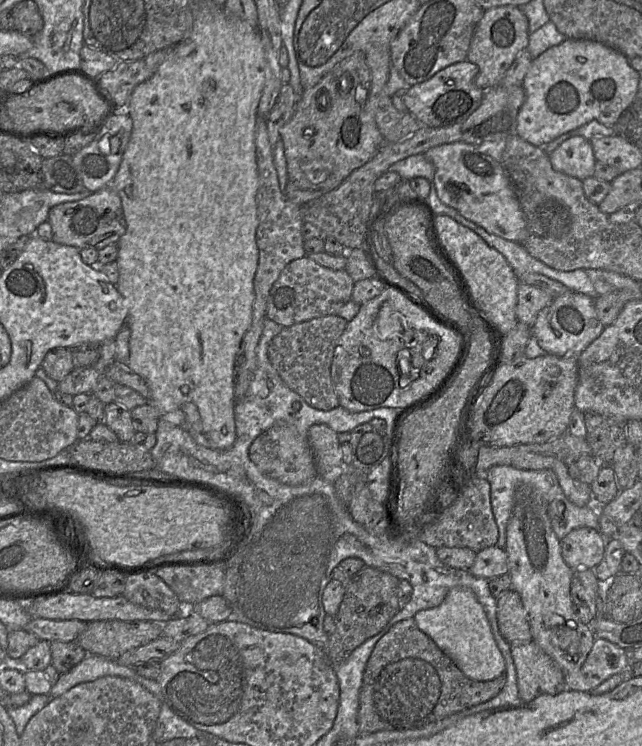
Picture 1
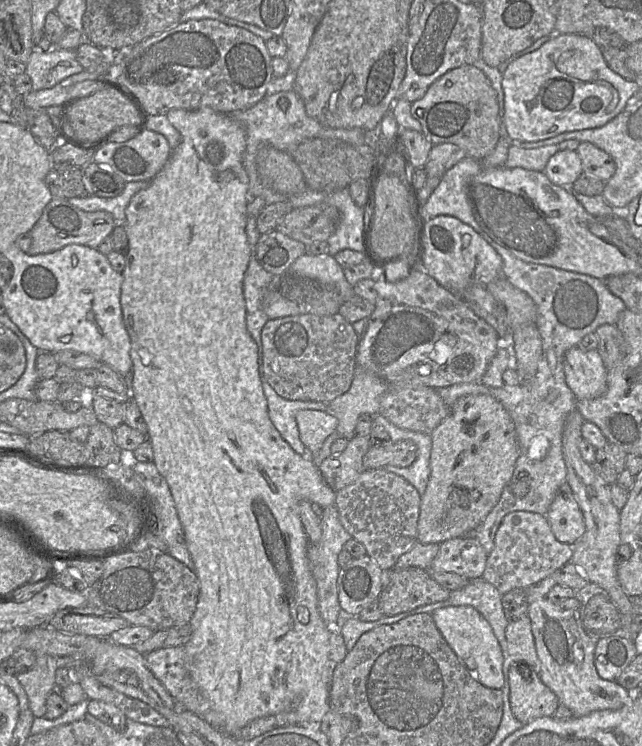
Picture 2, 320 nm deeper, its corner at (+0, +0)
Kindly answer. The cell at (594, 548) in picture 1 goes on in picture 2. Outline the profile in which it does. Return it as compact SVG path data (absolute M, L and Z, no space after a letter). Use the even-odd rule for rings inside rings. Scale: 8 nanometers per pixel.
M567 483L560 488L545 516L559 542L573 547L585 532L583 513Z

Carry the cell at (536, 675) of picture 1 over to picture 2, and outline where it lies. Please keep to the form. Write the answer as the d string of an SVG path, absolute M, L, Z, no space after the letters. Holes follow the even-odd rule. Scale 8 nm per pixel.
M522 662L513 663L510 666L509 688L512 713L523 725L526 725L537 718L553 716L560 705L558 697L543 683L540 675Z

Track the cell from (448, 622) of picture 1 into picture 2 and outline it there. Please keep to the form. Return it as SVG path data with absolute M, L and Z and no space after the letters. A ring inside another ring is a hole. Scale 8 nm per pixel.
M471 606L439 608L431 615L438 630L471 677L488 688L502 689L504 656L488 621Z

